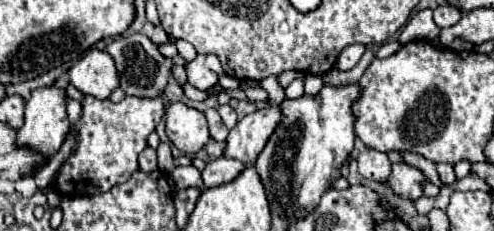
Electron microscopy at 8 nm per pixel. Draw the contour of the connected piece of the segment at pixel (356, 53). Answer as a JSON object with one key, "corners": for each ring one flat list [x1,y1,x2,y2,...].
{"corners":[[355,43,355,45,345,47,345,49,339,53,339,59,337,59,335,67,337,67,339,71,349,71,349,69,353,69,353,67,359,63,363,51,365,51,365,45,361,45,361,43]]}

